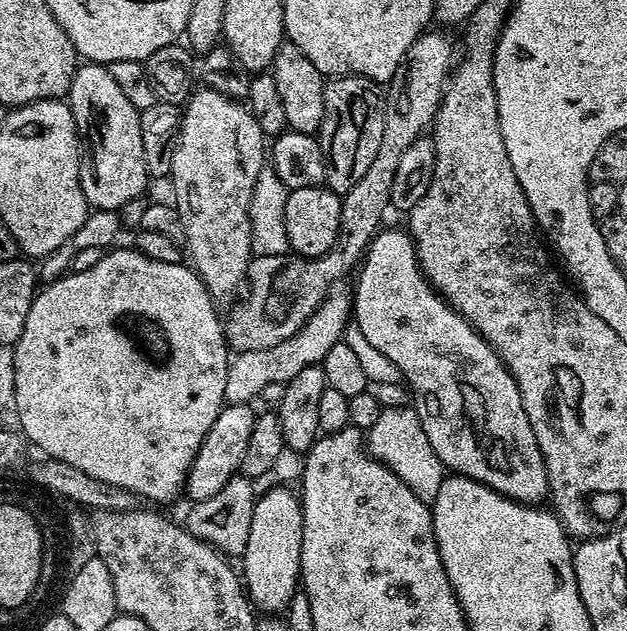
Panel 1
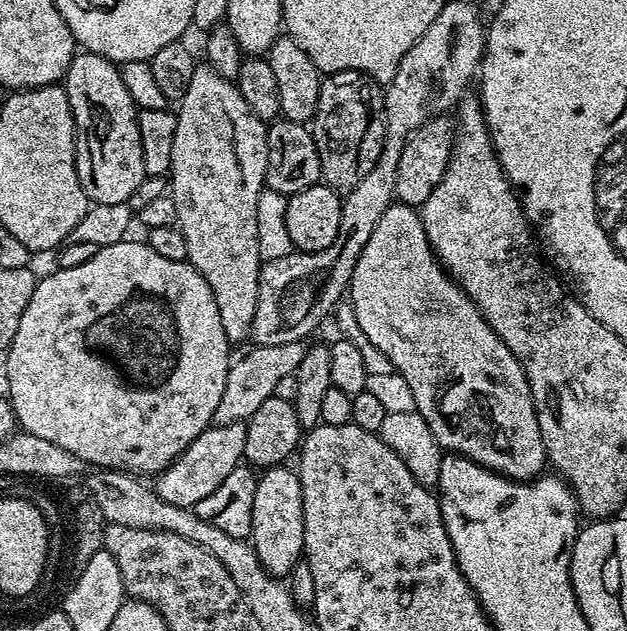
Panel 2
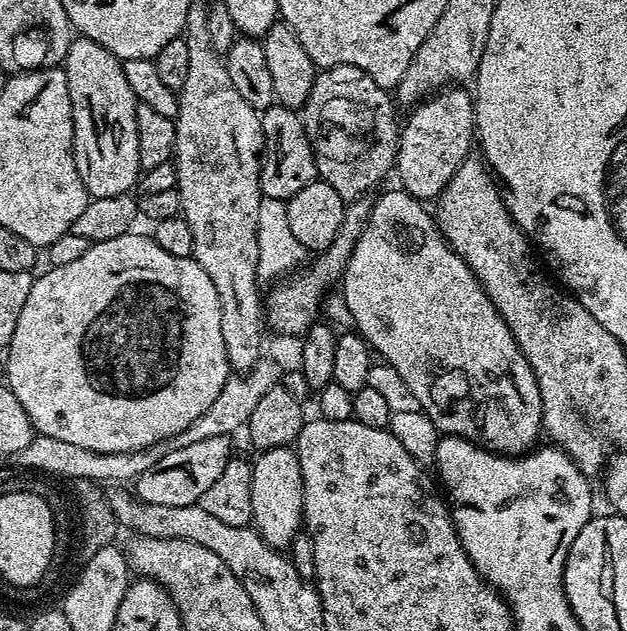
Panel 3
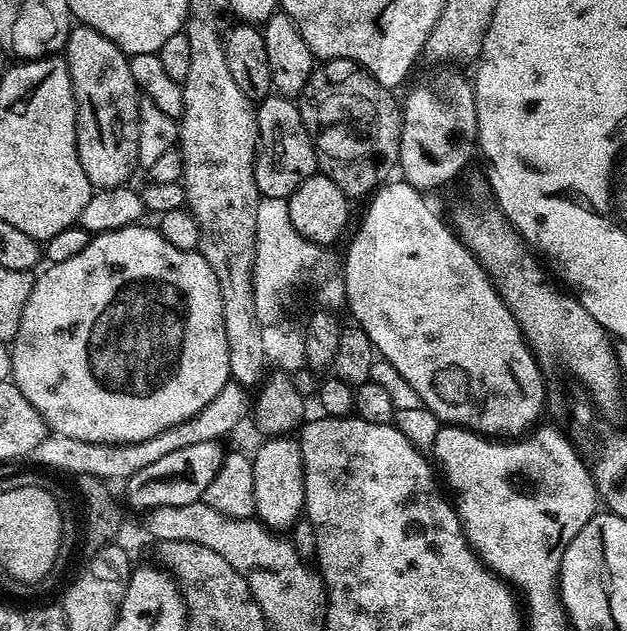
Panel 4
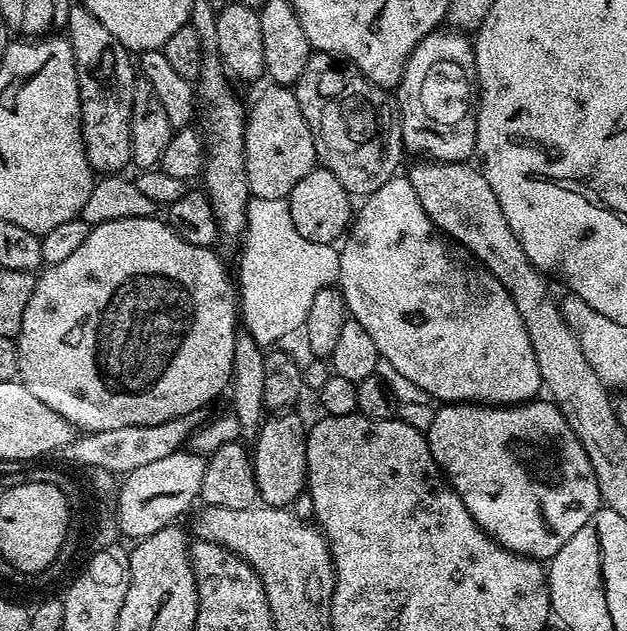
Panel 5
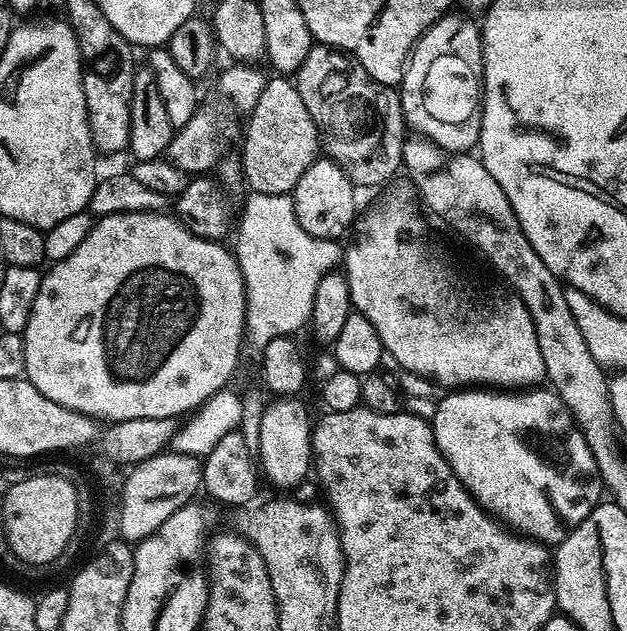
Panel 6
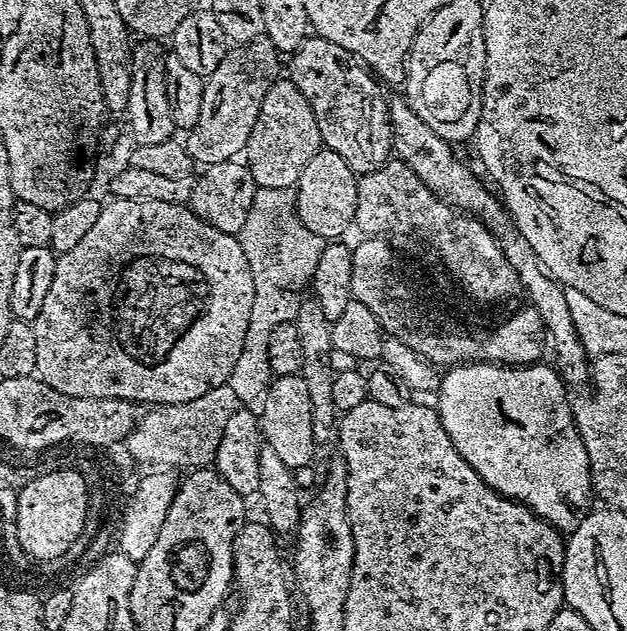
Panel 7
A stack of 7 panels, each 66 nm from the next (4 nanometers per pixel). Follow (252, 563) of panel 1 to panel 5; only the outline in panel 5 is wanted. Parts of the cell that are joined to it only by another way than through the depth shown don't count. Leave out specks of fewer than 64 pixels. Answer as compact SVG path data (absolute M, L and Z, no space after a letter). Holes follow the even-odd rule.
M285 410L279 414L269 415L267 419L261 423L260 430L254 437L254 443L256 443L256 452L254 448L254 451L251 453L251 457L252 469L254 469L256 472L256 491L258 493L259 499L263 501L263 503L269 508L288 508L289 505L291 505L291 500L296 500L299 498L299 496L302 496L302 493L305 491L308 482L308 463L306 462L306 446L304 445L304 441L306 439L306 424L303 424L303 422L300 421L294 413L295 411Z

